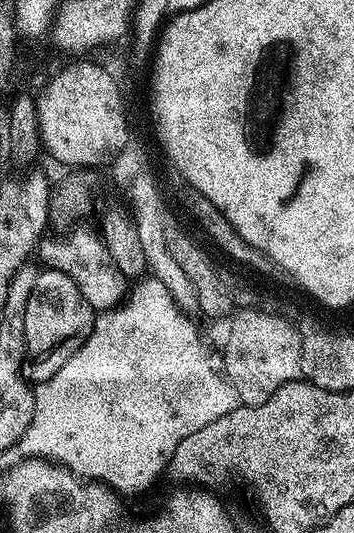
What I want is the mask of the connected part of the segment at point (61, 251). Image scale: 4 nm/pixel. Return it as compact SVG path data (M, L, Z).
M77 229L68 237L51 237L40 240L37 246L37 257L48 269L56 269L73 279L77 287L81 287L81 295L89 307L96 311L106 311L122 305L128 296L129 278L117 271L117 263L113 263L113 255L109 255L109 247L101 240L98 232L93 233L89 229Z

